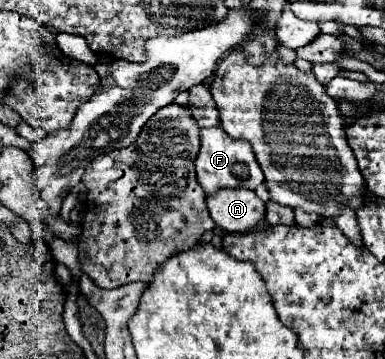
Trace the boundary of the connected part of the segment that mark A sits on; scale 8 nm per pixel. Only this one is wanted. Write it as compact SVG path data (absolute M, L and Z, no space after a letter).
M219 189L207 195L207 209L215 225L229 233L253 229L265 215L265 203L251 189Z

